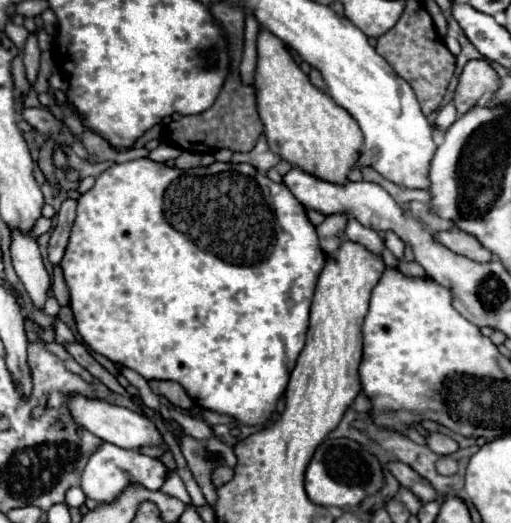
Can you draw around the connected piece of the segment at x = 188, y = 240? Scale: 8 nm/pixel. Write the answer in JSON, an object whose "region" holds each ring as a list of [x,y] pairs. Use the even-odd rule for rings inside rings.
{"region":[[[148,158],[110,166],[98,176],[94,188],[80,196],[70,242],[60,262],[66,284],[70,284],[70,308],[76,318],[78,334],[94,352],[110,358],[116,364],[136,370],[146,380],[174,380],[186,388],[188,396],[198,402],[198,406],[218,414],[228,414],[236,422],[248,426],[266,424],[286,390],[290,372],[294,370],[296,358],[306,342],[312,272],[322,272],[324,264],[326,254],[318,246],[316,228],[306,216],[306,208],[284,184],[272,182],[250,164],[214,162],[208,168],[198,166],[190,170],[178,170]]]}

